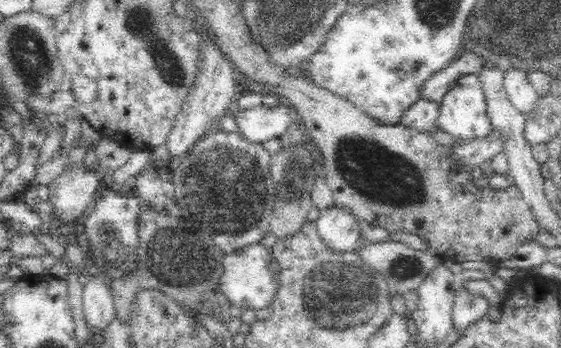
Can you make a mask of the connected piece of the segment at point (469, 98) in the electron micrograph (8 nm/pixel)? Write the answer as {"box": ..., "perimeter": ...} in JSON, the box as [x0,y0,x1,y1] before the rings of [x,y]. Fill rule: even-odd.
{"box":[437,77,493,140],"perimeter":[[[463,77],[440,102],[437,127],[454,138],[467,140],[487,138],[493,125],[486,108],[481,79]]]}

